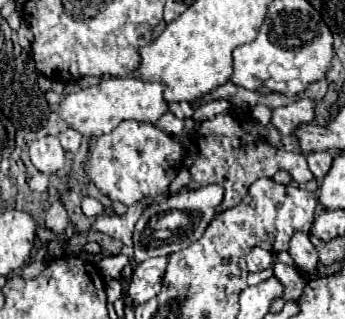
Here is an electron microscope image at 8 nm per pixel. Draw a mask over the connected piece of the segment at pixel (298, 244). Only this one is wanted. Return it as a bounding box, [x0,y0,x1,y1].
[288,233,318,275]

